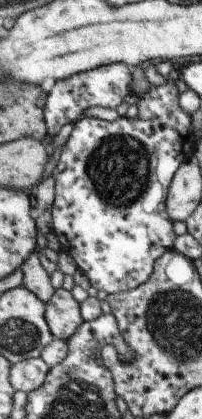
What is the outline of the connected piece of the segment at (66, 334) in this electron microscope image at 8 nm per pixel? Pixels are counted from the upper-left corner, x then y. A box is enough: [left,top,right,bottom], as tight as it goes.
[47,288,83,340]

